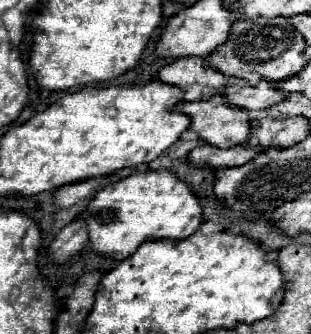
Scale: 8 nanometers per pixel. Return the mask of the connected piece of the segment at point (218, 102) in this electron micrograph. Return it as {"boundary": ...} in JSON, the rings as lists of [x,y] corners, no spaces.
{"boundary":[[[216,94],[210,100],[182,102],[176,106],[176,110],[188,114],[192,118],[190,128],[212,146],[230,148],[248,142],[252,130],[248,112],[228,104],[222,94]]]}

